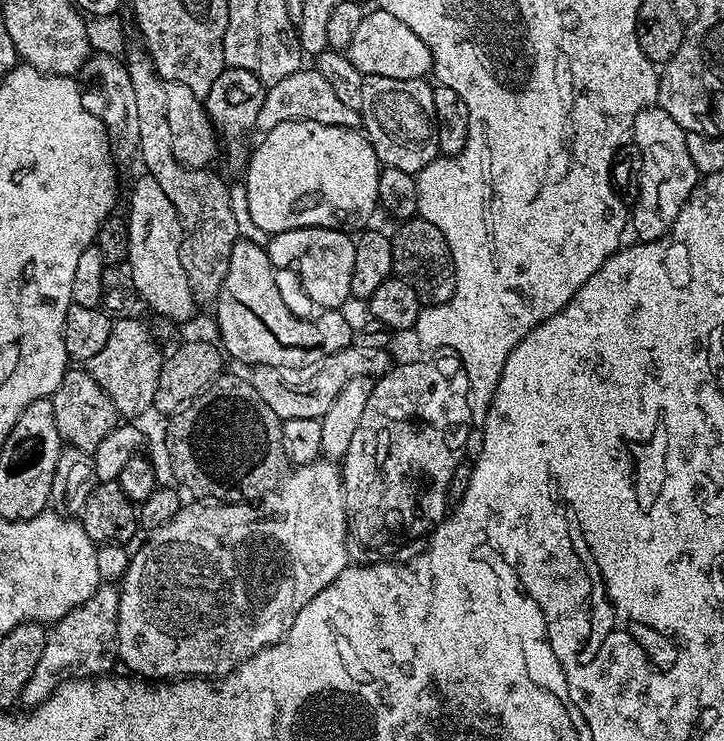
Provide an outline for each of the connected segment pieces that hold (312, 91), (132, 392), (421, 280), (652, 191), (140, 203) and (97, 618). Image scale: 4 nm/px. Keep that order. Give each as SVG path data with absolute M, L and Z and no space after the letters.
M315 70L295 72L290 74L290 78L282 78L282 82L271 85L265 91L262 110L256 119L256 128L261 133L266 133L274 130L274 126L282 126L282 122L295 120L322 122L322 126L342 126L354 129L359 129L362 124L359 111L346 106L346 102L342 102L342 98L334 94L330 82L326 82L326 78L322 78L322 74Z
M116 318L112 321L110 338L99 354L86 361L86 370L106 390L117 413L124 418L136 418L151 409L162 361L162 351L152 332L137 318Z
M419 218L405 219L399 226L401 228L390 236L393 273L415 290L421 305L445 304L456 289L456 267L442 230L438 230L434 222Z
M649 106L643 108L634 118L632 123L631 143L638 146L642 154L642 178L640 179L640 189L638 198L630 208L630 228L636 231L635 239L643 242L645 240L657 240L672 230L682 206L690 198L690 194L696 189L698 183L698 173L694 166L694 161L690 158L690 150L686 150L686 138L688 133L666 110L659 106Z
M147 174L132 184L132 194L128 198L128 259L126 267L134 278L137 297L144 300L160 316L168 320L188 320L198 311L186 270L182 270L180 239L182 226L174 202L166 198L162 186Z
M103 583L96 589L95 594L85 604L79 604L72 608L61 620L51 627L45 640L42 656L38 665L34 668L30 681L26 682L21 692L20 700L28 708L33 708L45 701L53 693L59 684L70 679L91 678L94 676L107 675L113 668L116 658L116 650L120 644L117 638L117 614L118 602L120 601L119 589L111 583Z

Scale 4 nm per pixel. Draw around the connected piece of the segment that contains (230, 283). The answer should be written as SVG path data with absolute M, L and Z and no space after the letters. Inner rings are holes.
M237 239L234 250L230 250L230 266L226 266L226 278L222 278L220 293L214 301L216 324L220 327L220 340L223 351L234 359L241 360L247 366L286 366L287 368L305 368L317 364L338 350L351 348L354 344L354 324L351 324L340 310L324 310L317 320L299 320L288 309L284 296L280 293L280 284L276 281L277 269L273 268L268 257L267 247L252 240Z

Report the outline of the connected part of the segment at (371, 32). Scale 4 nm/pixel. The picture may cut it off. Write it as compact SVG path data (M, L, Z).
M379 10L369 11L362 18L362 26L358 26L355 31L354 42L350 42L346 55L363 77L423 80L432 72L430 46L426 46L426 42L422 42L422 38L418 38L418 34L414 34L414 30L406 26L406 22L398 22L394 14Z

